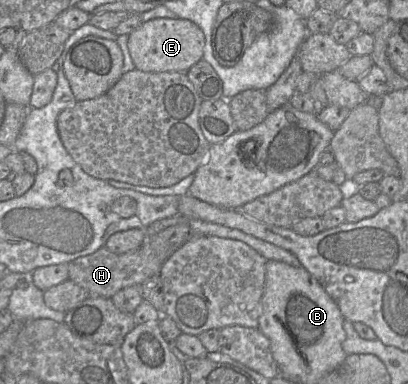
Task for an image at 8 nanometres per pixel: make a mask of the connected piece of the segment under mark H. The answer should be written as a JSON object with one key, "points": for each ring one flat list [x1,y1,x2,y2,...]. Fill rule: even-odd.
{"points":[[183,222,153,235,148,235,141,246,124,254,115,254,106,247,101,247,90,255,69,262,67,264,68,280,84,288,89,297,112,298,121,289,140,286,148,278,159,275,165,260,191,235,189,223]]}

